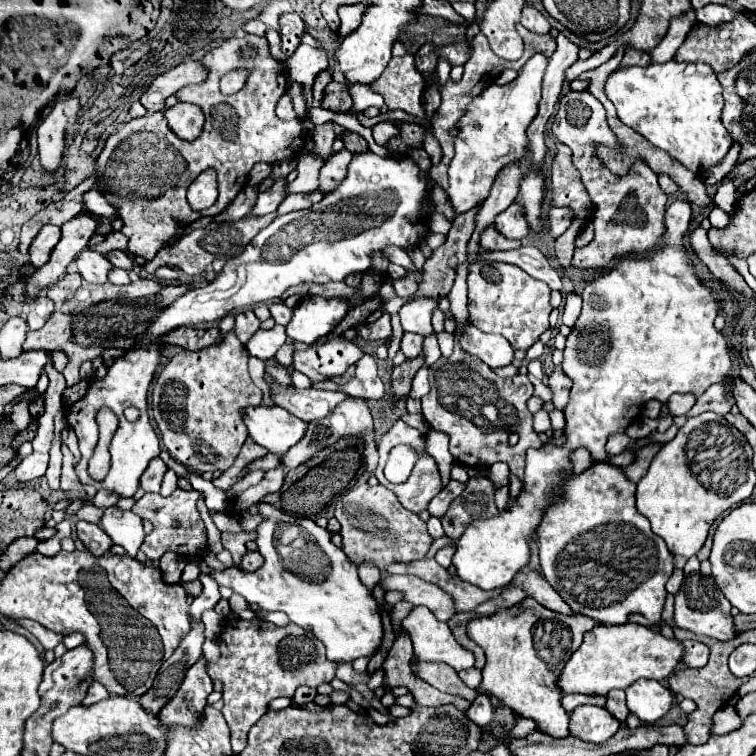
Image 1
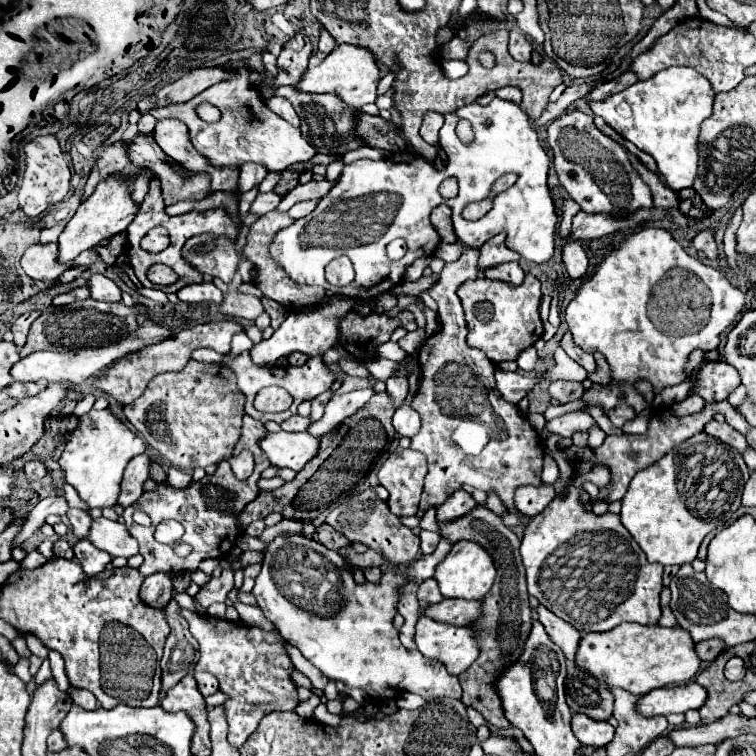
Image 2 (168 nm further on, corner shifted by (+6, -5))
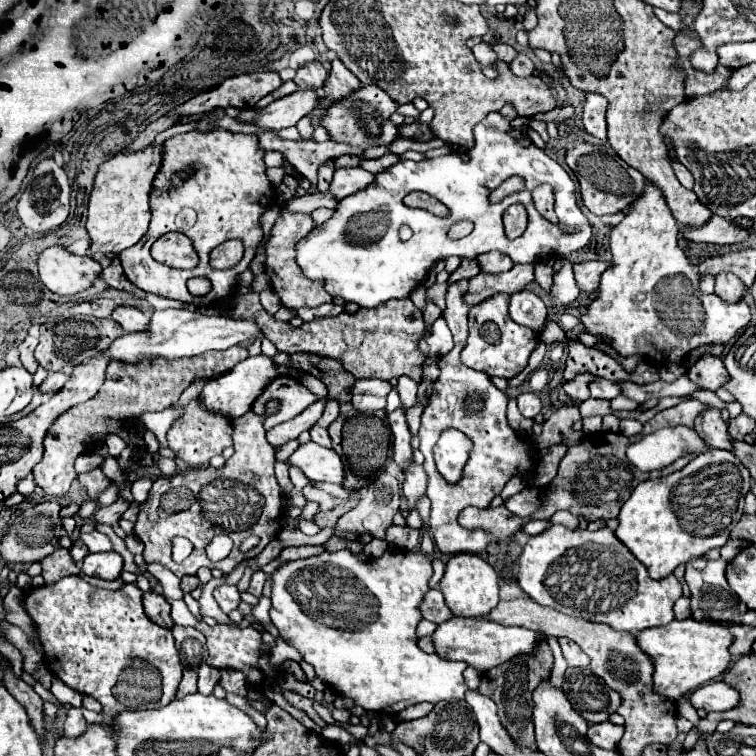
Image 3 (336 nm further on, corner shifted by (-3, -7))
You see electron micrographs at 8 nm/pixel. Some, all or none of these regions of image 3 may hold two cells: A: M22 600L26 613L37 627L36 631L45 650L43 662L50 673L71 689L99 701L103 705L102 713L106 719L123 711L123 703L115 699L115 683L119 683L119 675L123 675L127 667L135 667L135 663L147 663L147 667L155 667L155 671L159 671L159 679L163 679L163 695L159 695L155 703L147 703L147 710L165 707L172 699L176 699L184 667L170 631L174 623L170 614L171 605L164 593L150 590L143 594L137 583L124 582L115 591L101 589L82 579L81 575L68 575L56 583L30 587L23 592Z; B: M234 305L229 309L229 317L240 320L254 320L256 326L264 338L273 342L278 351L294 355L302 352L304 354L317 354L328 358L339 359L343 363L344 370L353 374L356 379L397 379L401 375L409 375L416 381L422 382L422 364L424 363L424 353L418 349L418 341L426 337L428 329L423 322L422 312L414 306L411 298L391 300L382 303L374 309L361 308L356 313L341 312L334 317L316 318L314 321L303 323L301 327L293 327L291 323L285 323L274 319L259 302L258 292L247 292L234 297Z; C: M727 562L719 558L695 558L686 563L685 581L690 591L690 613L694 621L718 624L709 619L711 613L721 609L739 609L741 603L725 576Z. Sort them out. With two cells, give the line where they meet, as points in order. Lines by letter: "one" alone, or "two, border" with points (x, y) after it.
A: two, border (143, 594), (141, 604), (144, 613), (152, 621), (166, 626), (169, 630)
B: one
C: one

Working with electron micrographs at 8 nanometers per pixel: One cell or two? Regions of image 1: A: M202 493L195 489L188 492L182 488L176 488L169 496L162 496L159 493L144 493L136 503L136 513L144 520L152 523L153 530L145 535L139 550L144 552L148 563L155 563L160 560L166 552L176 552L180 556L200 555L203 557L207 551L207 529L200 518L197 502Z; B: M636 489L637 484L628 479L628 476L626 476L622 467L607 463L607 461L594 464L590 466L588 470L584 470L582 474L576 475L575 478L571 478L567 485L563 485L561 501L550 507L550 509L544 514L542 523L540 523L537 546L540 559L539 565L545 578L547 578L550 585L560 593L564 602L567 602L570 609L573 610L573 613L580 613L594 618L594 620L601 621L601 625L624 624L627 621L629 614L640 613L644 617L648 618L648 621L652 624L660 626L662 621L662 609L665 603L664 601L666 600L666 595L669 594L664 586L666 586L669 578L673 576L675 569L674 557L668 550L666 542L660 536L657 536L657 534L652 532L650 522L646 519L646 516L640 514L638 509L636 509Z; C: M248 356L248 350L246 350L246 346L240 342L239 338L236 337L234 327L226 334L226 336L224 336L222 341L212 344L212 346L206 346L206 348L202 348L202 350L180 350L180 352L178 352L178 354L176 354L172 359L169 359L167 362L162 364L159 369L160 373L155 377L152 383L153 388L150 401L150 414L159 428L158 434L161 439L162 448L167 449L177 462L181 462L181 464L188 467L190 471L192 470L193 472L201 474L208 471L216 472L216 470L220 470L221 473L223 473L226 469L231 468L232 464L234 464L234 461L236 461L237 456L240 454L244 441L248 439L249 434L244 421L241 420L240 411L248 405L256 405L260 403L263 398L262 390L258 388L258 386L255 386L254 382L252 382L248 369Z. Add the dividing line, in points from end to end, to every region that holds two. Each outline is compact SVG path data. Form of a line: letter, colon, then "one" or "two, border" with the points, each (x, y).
A: one
B: one
C: one

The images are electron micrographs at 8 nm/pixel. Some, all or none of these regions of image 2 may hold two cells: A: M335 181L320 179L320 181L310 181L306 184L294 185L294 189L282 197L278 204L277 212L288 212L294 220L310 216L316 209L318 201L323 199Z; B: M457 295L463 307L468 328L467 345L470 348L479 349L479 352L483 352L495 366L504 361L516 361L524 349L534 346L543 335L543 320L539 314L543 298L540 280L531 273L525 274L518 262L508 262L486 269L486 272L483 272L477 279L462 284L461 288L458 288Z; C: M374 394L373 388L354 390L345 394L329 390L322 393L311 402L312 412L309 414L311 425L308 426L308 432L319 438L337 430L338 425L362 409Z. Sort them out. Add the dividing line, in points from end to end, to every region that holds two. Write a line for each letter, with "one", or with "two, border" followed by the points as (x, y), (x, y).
A: two, border (317, 201), (314, 199), (302, 199), (296, 202), (288, 211)
B: two, border (525, 274), (521, 283), (516, 287), (508, 285), (503, 281), (492, 280), (482, 276)
C: two, border (334, 393), (325, 404), (322, 416), (311, 423)

